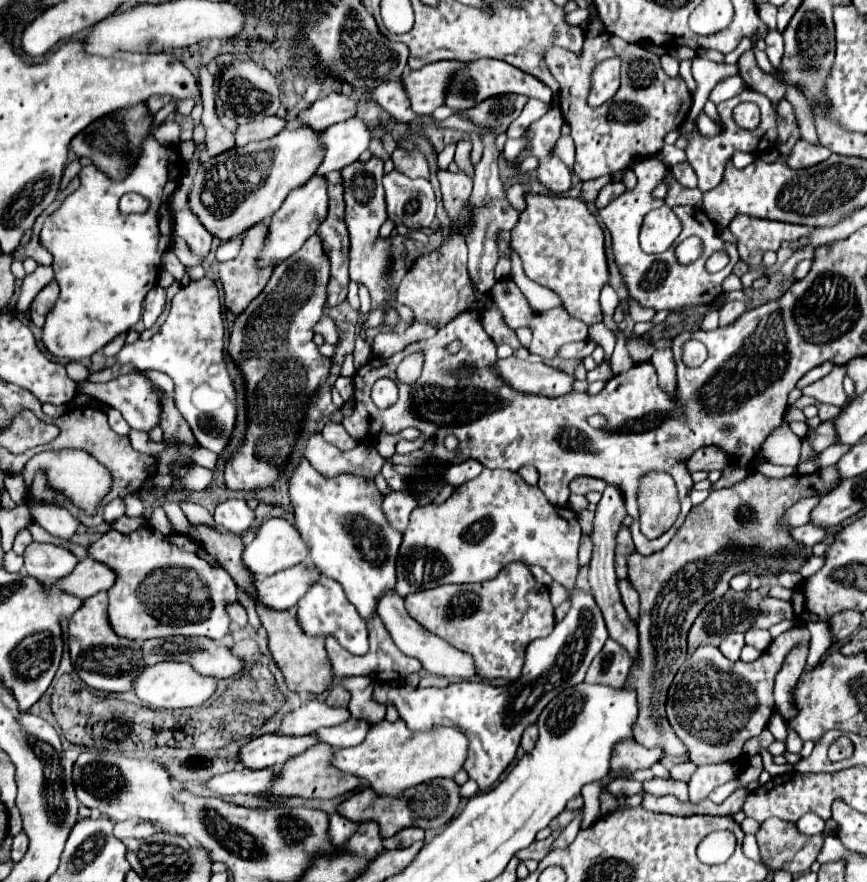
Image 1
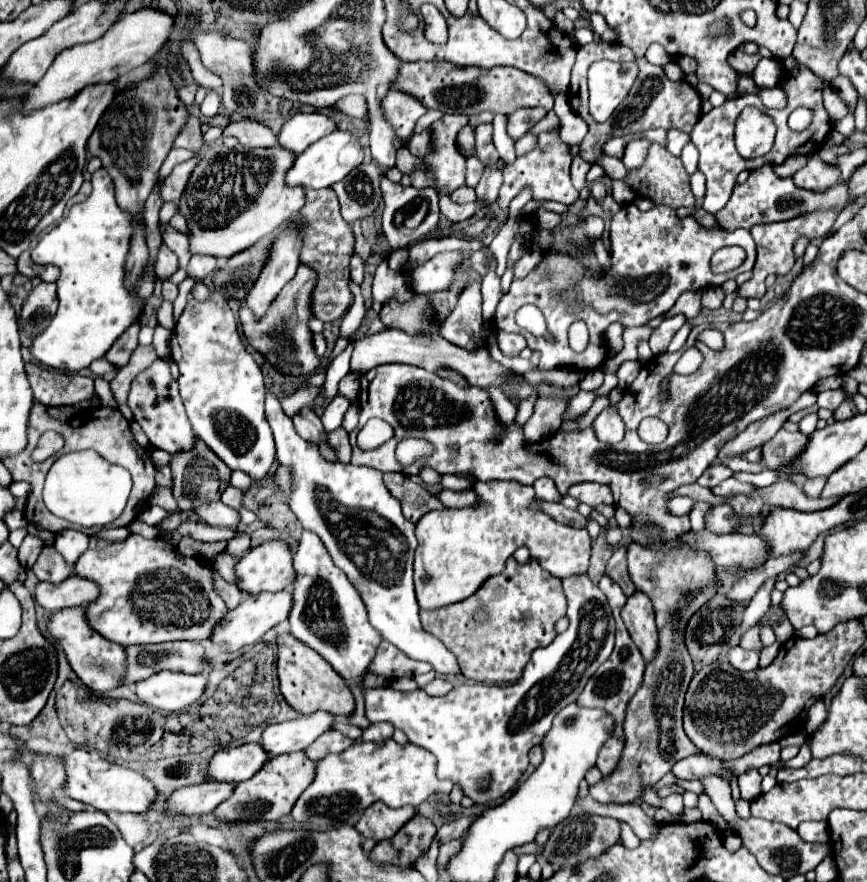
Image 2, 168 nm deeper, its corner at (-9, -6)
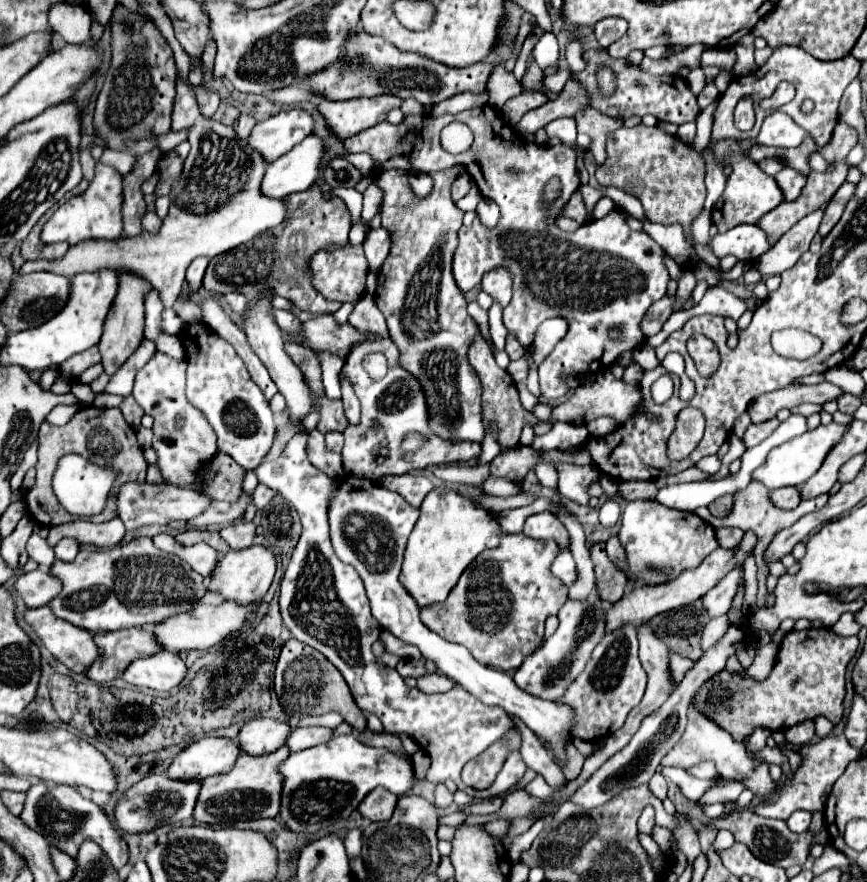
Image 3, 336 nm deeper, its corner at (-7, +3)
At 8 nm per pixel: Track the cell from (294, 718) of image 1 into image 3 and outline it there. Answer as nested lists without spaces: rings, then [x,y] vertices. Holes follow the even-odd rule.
[[[255,718],[239,730],[237,744],[249,756],[263,756],[281,748],[291,730],[291,724],[273,718]]]

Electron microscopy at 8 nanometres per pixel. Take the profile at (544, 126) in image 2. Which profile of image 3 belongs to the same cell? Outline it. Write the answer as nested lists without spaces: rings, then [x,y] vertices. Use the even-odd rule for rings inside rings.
[[[557,118],[545,126],[545,132],[549,138],[559,138],[565,146],[577,146],[577,158],[585,158],[585,148],[577,144],[577,128],[575,128],[575,118]]]

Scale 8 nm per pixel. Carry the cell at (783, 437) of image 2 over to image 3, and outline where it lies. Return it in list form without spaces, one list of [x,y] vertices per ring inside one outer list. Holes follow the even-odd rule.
[[[773,418],[773,420],[769,420],[769,422],[759,422],[759,424],[749,424],[749,428],[745,430],[745,434],[743,434],[743,442],[745,442],[745,446],[747,448],[751,448],[751,446],[757,446],[757,444],[761,444],[775,428],[779,426],[779,420],[777,418]]]

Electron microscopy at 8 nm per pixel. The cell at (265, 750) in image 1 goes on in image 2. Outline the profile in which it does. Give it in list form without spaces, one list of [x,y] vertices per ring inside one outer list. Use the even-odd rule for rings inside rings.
[[[245,743],[241,747],[217,751],[207,765],[207,773],[217,781],[239,783],[251,779],[251,775],[255,775],[255,771],[259,771],[267,759],[269,755],[263,751],[263,747],[259,747],[259,743]]]

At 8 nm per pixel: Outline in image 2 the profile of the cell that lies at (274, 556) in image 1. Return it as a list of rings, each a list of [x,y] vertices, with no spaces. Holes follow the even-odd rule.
[[[271,539],[261,543],[259,547],[253,547],[235,567],[235,573],[241,581],[239,589],[249,593],[261,593],[261,591],[281,591],[289,589],[295,581],[295,567],[293,567],[293,553],[289,545],[283,539]]]

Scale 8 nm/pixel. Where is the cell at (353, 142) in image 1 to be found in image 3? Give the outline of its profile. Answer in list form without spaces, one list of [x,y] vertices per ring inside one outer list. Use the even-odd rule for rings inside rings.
[[[313,134],[307,136],[287,154],[267,166],[261,180],[261,192],[267,198],[285,198],[289,194],[307,190],[319,174],[323,154],[323,142]]]

